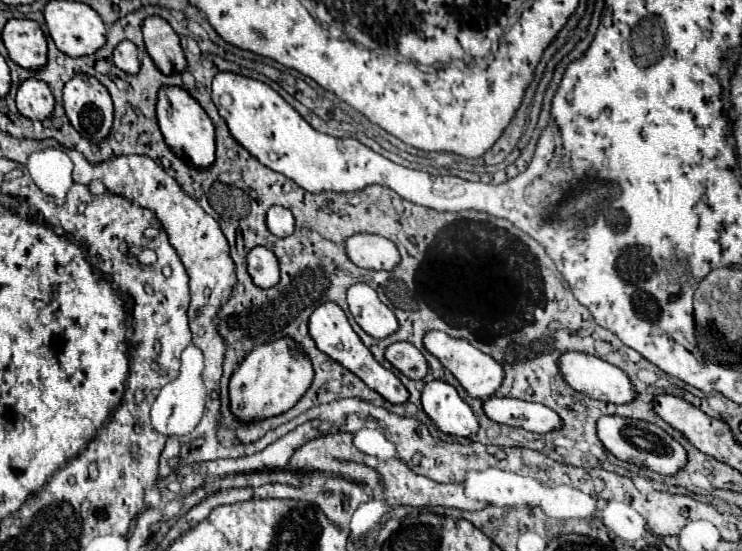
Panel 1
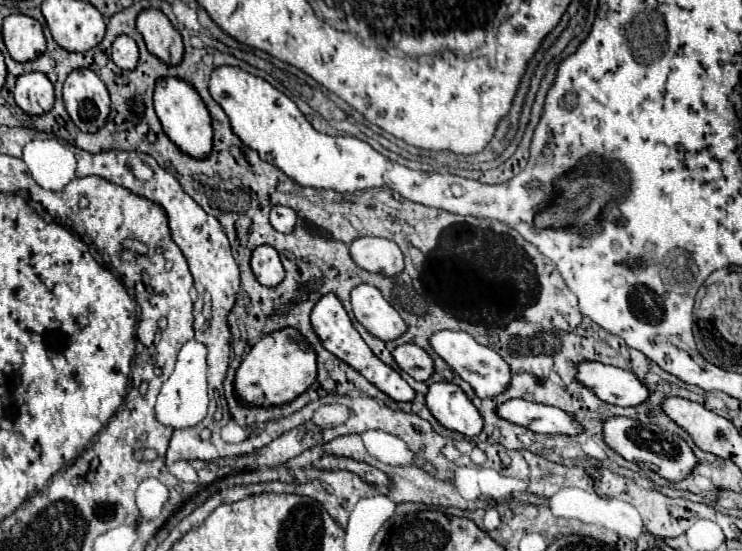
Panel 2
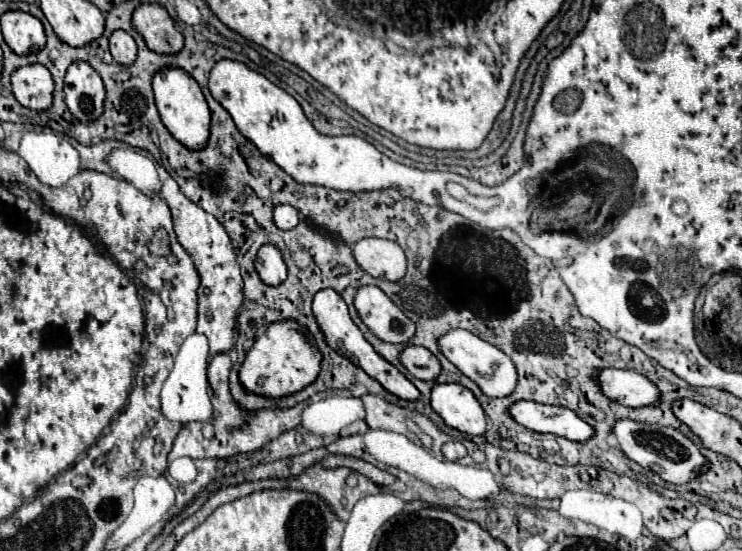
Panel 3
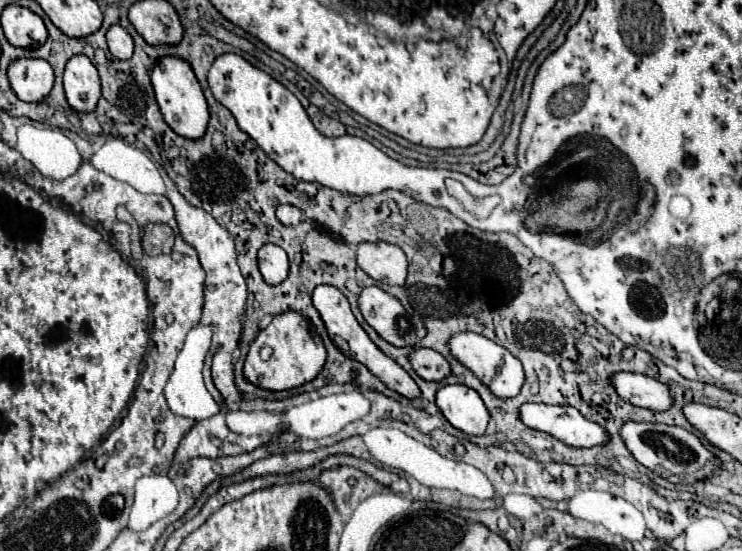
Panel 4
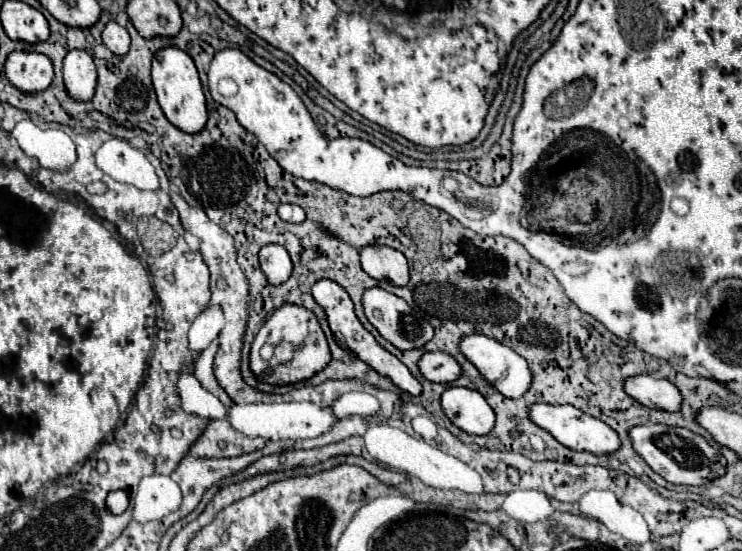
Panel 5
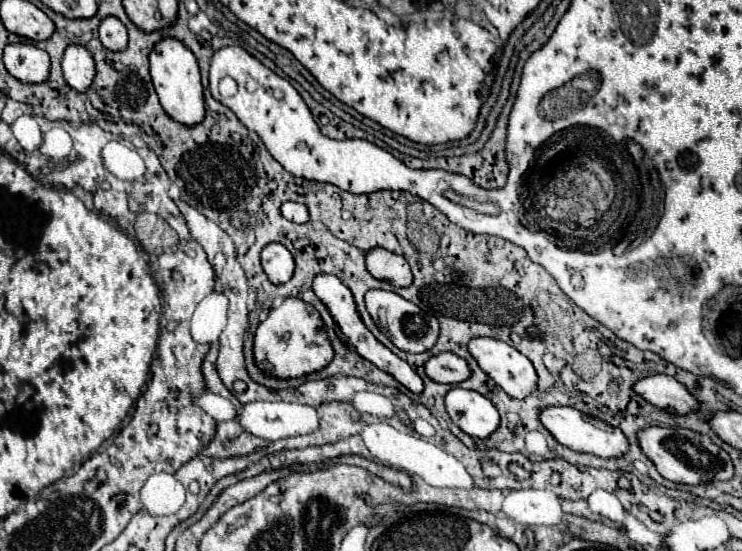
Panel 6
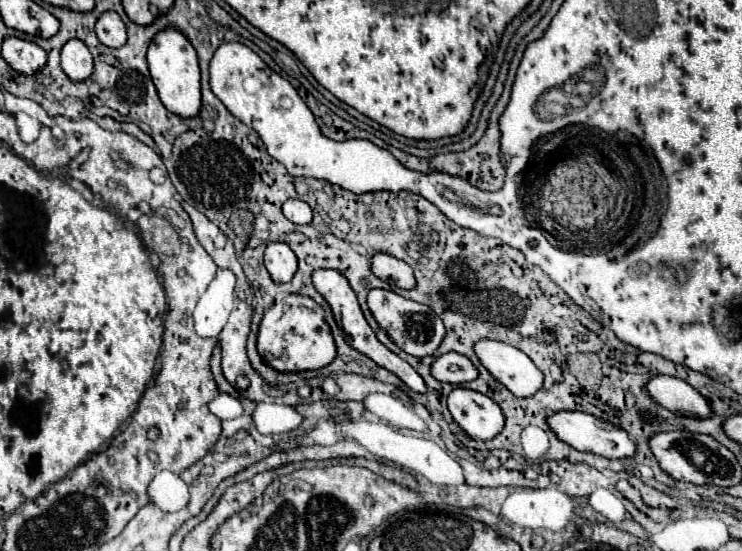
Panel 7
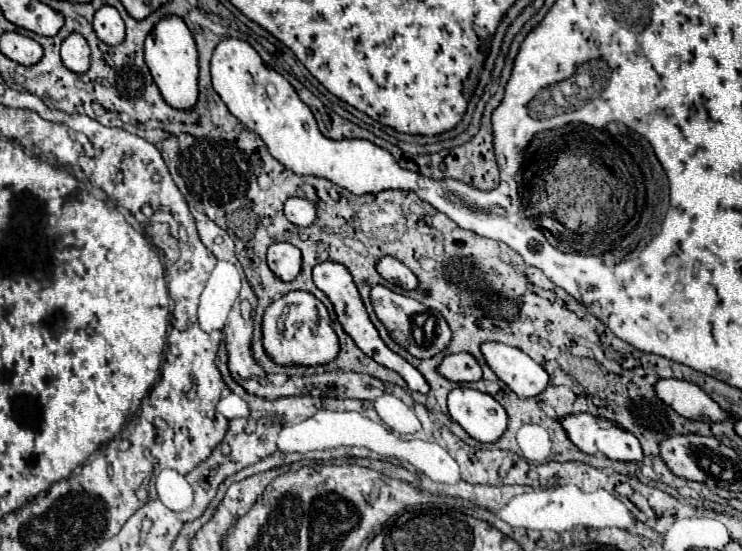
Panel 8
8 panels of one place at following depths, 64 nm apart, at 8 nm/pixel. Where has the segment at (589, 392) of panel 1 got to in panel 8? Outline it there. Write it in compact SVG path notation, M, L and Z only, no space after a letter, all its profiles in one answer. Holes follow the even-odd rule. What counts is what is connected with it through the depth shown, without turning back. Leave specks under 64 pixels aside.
M660 378L654 384L656 396L668 404L674 412L690 420L720 422L726 420L726 412L696 384L678 378Z

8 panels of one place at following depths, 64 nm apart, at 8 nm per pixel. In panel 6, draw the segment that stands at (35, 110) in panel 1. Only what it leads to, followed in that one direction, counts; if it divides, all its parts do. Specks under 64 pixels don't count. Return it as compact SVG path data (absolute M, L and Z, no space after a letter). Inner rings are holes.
M10 44L4 48L4 66L22 84L42 84L48 80L50 56L36 46Z

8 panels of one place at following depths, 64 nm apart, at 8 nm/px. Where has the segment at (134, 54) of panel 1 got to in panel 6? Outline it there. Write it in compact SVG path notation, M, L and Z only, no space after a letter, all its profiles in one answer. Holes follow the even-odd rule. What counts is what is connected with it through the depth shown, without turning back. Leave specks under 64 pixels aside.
M114 16L104 18L98 32L100 32L100 42L104 44L104 48L108 48L112 52L122 52L128 46L126 26Z

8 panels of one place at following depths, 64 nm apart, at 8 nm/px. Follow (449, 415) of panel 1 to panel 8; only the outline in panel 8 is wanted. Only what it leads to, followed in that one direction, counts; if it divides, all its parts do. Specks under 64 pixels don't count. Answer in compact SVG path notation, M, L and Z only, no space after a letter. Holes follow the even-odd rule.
M452 390L448 394L448 410L452 420L478 442L496 442L508 426L506 410L490 394L478 390Z

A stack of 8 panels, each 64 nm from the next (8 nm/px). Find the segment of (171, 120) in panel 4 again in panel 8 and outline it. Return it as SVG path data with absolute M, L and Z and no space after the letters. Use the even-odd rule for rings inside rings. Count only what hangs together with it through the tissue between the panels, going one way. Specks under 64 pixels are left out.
M178 16L160 20L146 38L144 54L150 74L168 106L176 110L192 110L198 100L198 50L184 20Z

